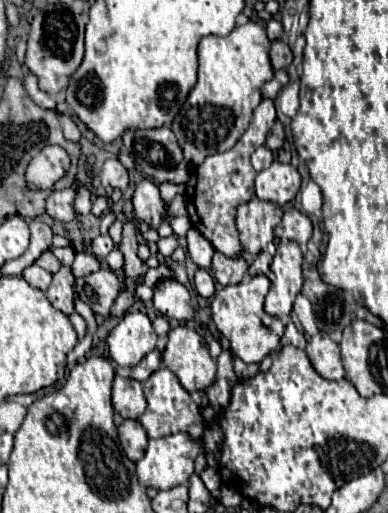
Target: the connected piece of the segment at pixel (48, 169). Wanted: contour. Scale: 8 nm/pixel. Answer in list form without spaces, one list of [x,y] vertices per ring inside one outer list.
[[[45,146],[25,170],[29,188],[53,188],[69,170],[69,162],[69,154],[61,146]]]

